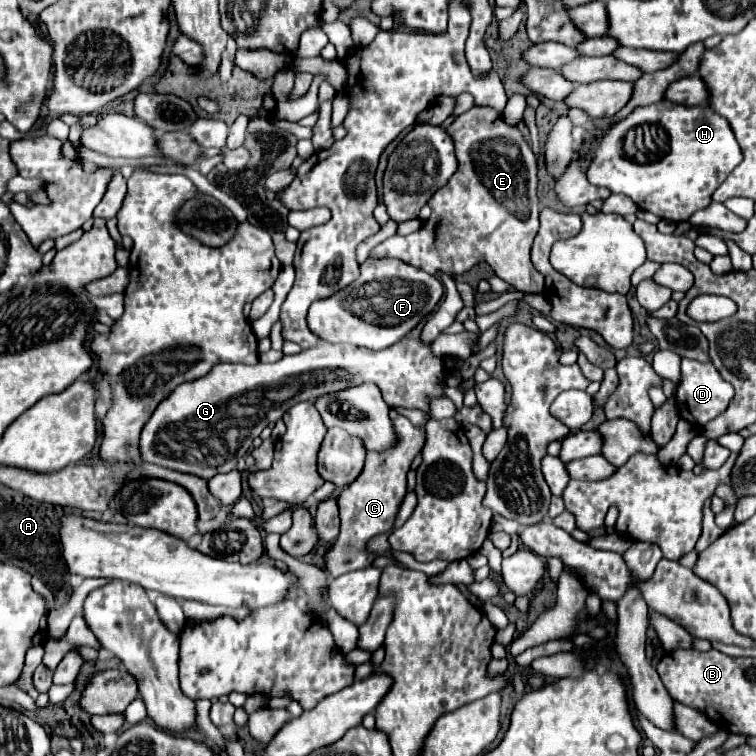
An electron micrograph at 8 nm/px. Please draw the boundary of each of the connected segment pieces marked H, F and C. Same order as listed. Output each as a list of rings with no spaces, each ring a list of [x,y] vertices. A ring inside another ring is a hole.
[[[663,101],[651,107],[639,107],[639,111],[633,111],[627,119],[619,121],[619,125],[611,127],[607,135],[599,137],[599,143],[593,149],[593,161],[587,171],[587,179],[597,187],[607,187],[613,193],[631,197],[641,211],[681,223],[687,221],[695,211],[709,207],[713,191],[741,161],[743,153],[729,121],[715,113],[709,103],[687,107]]]
[[[367,257],[367,261],[361,263],[361,277],[351,283],[351,287],[331,295],[331,299],[321,299],[311,305],[307,323],[323,341],[351,343],[377,351],[407,337],[413,327],[435,311],[443,291],[445,287],[439,277],[419,267],[393,257]]]
[[[390,409],[389,416],[395,423],[395,429],[399,431],[399,447],[387,451],[387,455],[367,455],[365,467],[355,483],[345,487],[341,495],[337,497],[339,505],[339,519],[341,519],[341,531],[335,543],[325,551],[325,571],[335,579],[343,573],[365,569],[373,565],[373,561],[379,557],[377,553],[367,551],[367,541],[381,533],[391,533],[395,525],[395,517],[399,513],[399,507],[403,503],[403,497],[407,493],[407,471],[411,467],[411,461],[425,445],[425,429],[413,427],[413,423],[403,417],[394,409]]]

